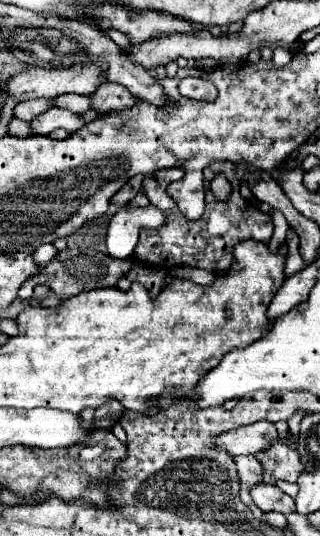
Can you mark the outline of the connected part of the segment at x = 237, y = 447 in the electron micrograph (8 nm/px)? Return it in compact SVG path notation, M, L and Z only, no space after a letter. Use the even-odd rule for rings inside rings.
M258 421L252 425L236 427L228 433L220 433L214 437L214 447L228 451L234 455L250 455L266 449L272 441L276 441L276 427L268 421Z

